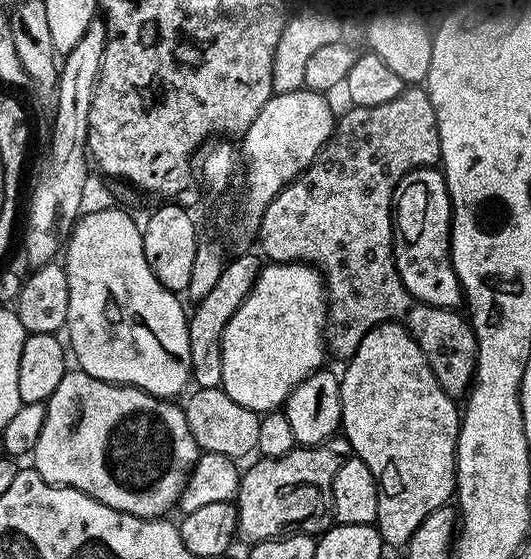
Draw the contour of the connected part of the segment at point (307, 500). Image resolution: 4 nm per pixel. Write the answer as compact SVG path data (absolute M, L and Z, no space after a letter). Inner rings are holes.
M332 438L327 441L325 446L297 446L289 454L285 454L279 460L269 460L266 458L260 459L260 464L255 464L251 469L244 471L239 478L239 494L235 497L233 503L237 509L237 524L236 529L240 537L244 536L247 542L254 542L256 540L275 540L278 536L286 536L288 534L307 534L322 522L326 516L329 516L329 505L331 503L331 487L333 486L333 478L337 474L337 470L343 465L345 453L342 452L345 448L344 441L339 438Z

